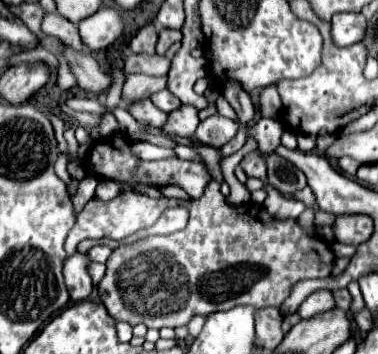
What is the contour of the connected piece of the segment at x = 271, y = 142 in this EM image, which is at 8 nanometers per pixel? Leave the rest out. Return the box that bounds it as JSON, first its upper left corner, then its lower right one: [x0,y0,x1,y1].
[246,119,282,153]

